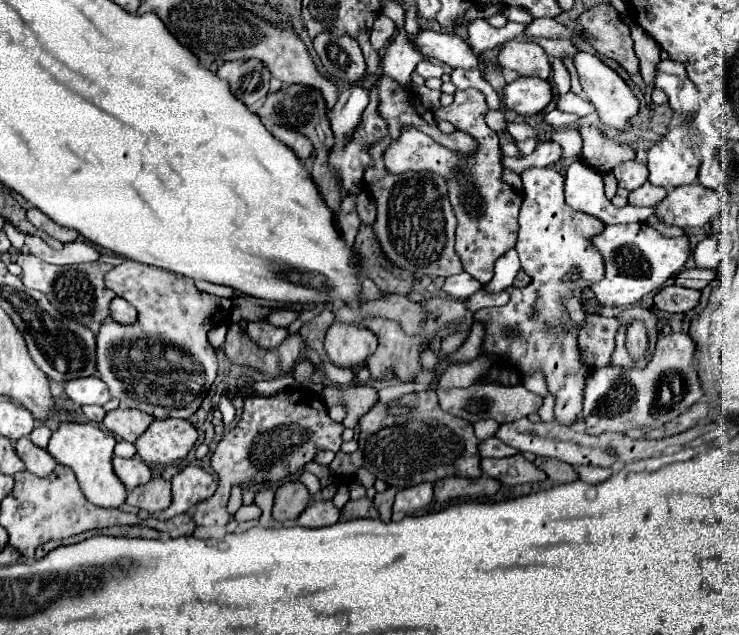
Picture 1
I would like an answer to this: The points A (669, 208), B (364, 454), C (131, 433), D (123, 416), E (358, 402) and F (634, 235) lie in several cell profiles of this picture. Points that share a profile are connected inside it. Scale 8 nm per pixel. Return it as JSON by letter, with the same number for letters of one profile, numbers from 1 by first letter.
{"A":1,"B":2,"C":3,"D":3,"E":4,"F":5}

